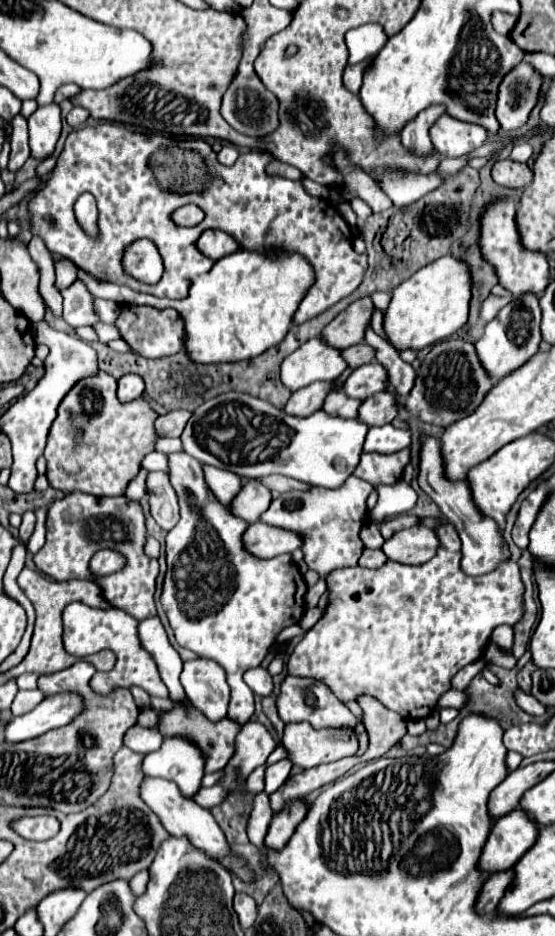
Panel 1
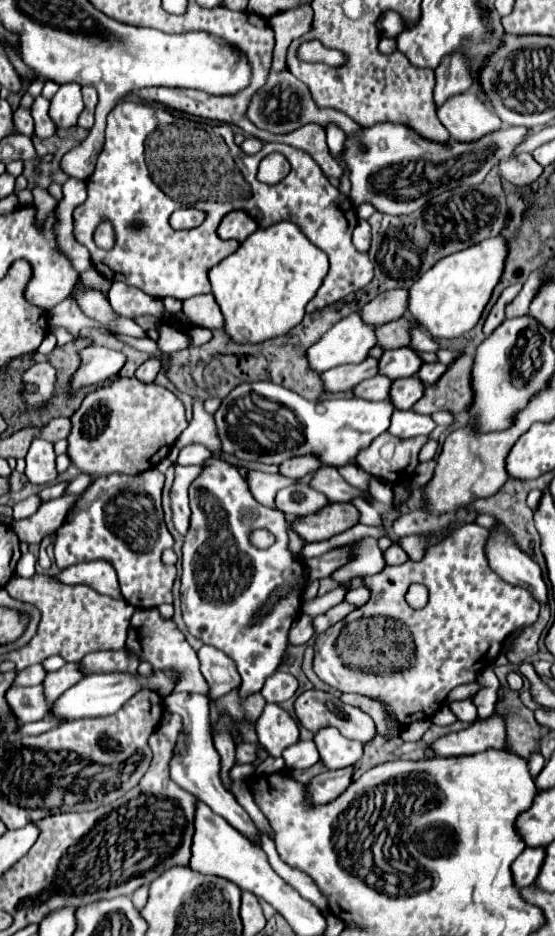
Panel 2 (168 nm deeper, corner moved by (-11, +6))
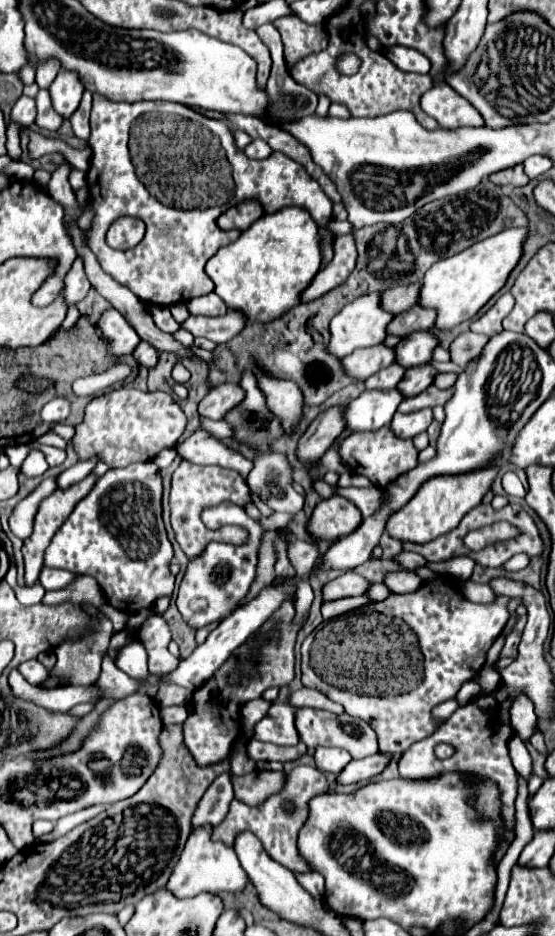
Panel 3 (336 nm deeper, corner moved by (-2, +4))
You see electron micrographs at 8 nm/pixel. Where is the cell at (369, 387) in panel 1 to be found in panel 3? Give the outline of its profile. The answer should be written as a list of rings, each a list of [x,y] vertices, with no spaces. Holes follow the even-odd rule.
[[[421,330],[421,332],[409,334],[409,336],[405,336],[405,338],[395,346],[397,362],[399,362],[403,368],[421,366],[421,364],[425,364],[425,362],[431,360],[433,350],[437,348],[437,344],[439,344],[439,338],[437,338],[437,334],[431,332],[431,330]]]

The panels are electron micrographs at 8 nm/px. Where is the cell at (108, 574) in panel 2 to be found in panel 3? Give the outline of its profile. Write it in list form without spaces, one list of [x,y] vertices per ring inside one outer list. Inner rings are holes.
[[[43,566],[41,574],[39,574],[39,582],[45,590],[65,588],[73,578],[75,578],[75,574],[71,574],[67,570],[57,570],[57,568],[47,568],[47,566]]]

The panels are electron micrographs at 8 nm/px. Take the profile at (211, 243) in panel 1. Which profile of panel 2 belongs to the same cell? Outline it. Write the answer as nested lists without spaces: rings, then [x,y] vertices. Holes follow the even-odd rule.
[[[230,212],[218,226],[218,236],[222,240],[238,240],[244,242],[252,232],[256,232],[256,222],[246,212]]]

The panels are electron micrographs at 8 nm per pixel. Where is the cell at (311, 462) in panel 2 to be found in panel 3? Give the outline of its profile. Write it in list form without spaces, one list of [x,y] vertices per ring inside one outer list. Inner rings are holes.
[[[331,406],[323,410],[307,426],[305,434],[297,442],[297,458],[301,462],[319,460],[329,450],[329,446],[335,442],[335,438],[345,430],[341,410],[343,406]]]

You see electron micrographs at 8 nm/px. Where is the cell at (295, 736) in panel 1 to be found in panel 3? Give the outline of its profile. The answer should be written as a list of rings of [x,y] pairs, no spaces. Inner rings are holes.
[[[317,748],[315,750],[317,768],[329,774],[339,774],[351,760],[353,760],[351,754],[347,754],[347,750],[341,750],[341,748]]]

